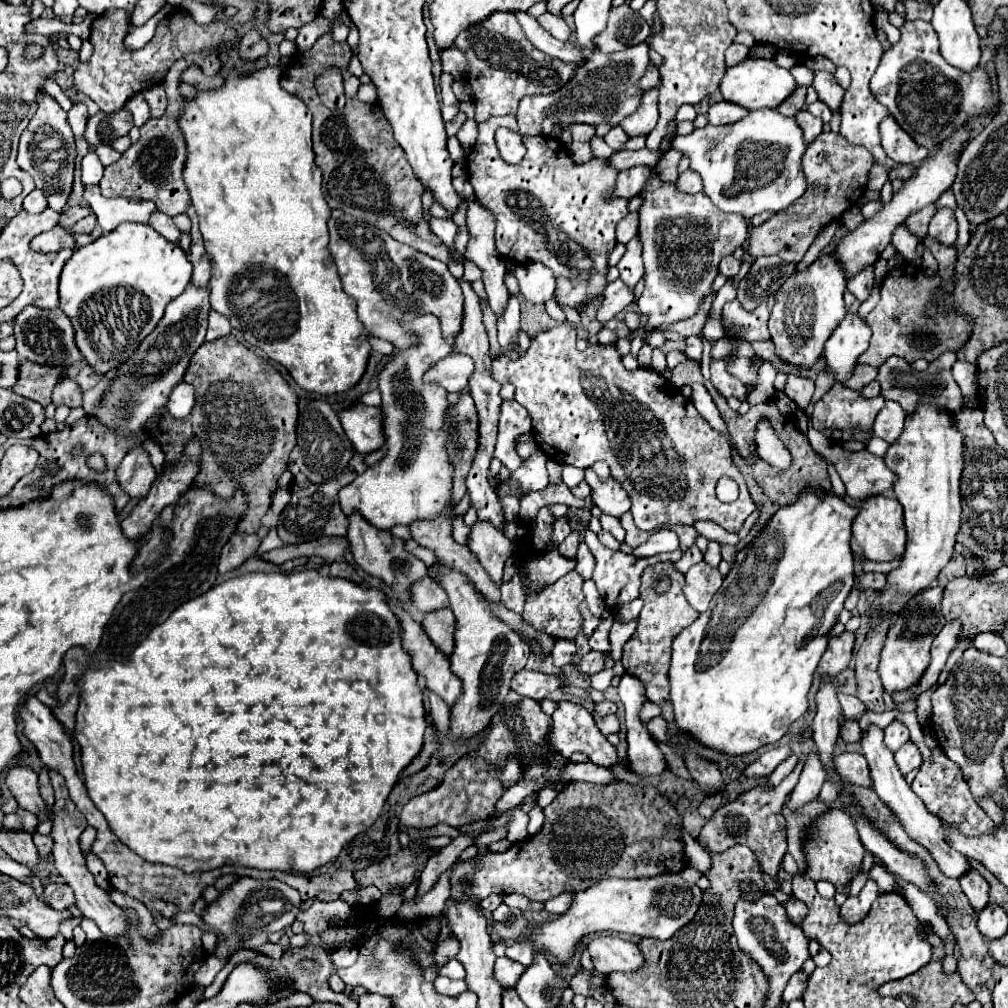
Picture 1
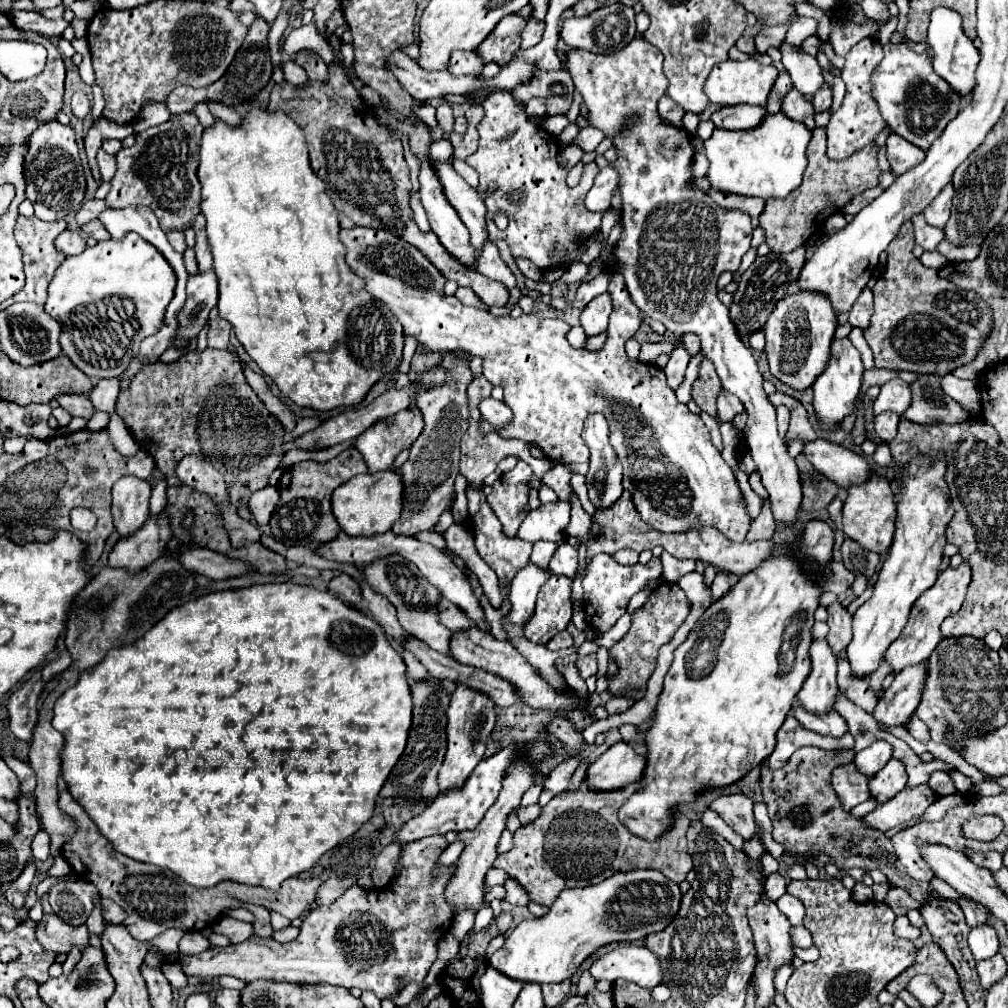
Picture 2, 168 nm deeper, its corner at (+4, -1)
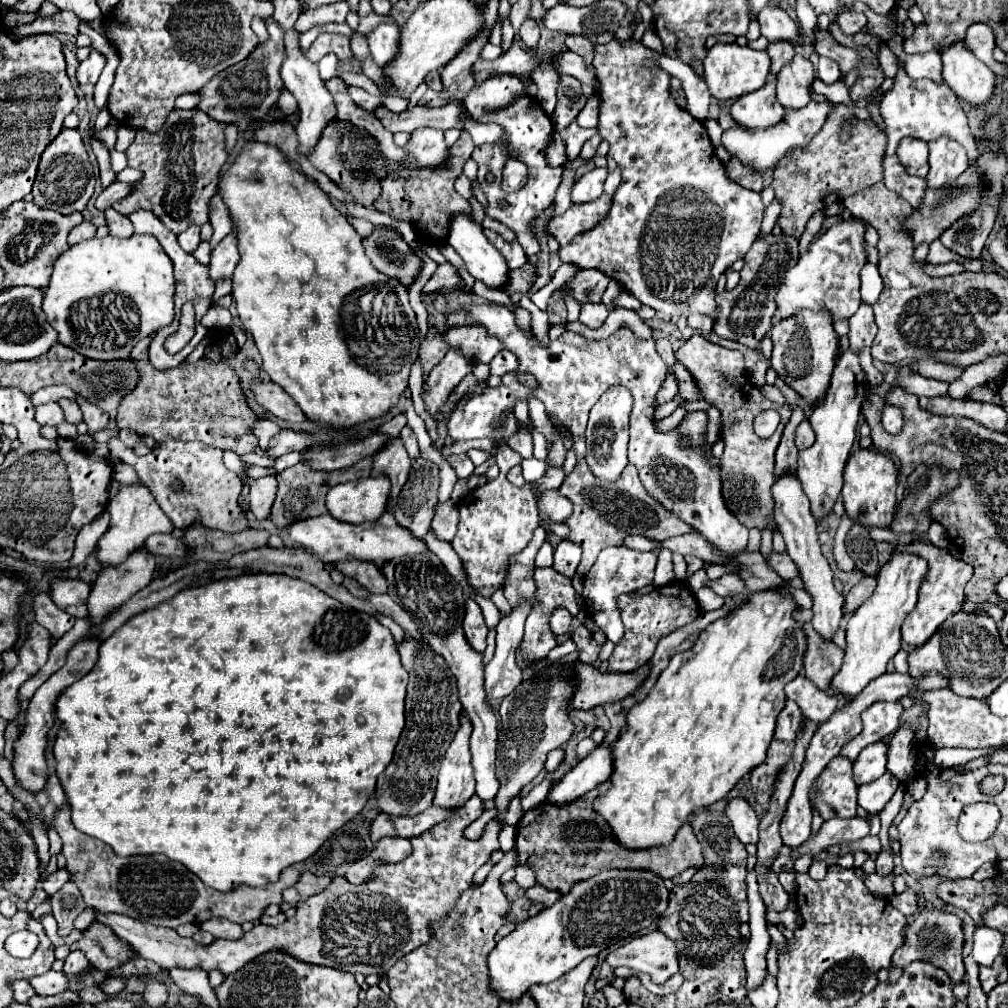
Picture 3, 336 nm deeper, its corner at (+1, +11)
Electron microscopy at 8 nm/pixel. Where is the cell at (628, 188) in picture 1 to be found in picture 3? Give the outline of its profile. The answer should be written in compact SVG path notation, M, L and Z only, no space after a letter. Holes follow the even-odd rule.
M592 169L584 173L572 187L572 203L588 203L600 197L608 169Z

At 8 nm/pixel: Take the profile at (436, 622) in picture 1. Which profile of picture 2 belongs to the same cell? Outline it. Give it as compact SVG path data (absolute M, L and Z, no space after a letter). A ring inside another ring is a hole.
M471 627L467 631L457 631L451 633L449 639L449 655L463 663L463 665L471 665L471 667L479 667L479 669L487 669L489 673L497 673L501 677L507 677L507 681L511 681L517 689L519 695L523 697L523 703L535 707L535 709L551 709L551 711L571 711L577 705L569 699L569 695L565 691L555 691L551 689L551 685L547 685L537 673L535 669L531 669L531 665L527 665L527 661L523 661L523 657L519 655L519 651L507 643L507 641L497 641L493 635L487 633L479 633L479 629Z

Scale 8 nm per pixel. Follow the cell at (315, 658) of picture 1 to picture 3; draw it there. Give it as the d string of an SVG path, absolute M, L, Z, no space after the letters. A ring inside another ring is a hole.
M256 573L256 575L240 575L240 577L232 577L232 579L218 579L218 581L210 581L204 587L186 587L180 593L176 593L172 599L156 605L154 609L146 609L138 615L134 615L132 619L128 619L120 629L116 629L114 635L110 635L106 641L102 641L100 645L100 657L94 665L94 669L82 677L80 681L76 681L74 685L70 685L56 701L56 717L60 721L60 729L56 735L56 743L52 747L54 751L54 759L56 759L56 775L60 779L60 785L66 793L70 811L72 811L72 823L76 825L76 829L80 829L82 833L96 837L100 841L104 841L106 845L112 847L114 855L118 857L130 857L130 855L154 855L154 853L162 853L174 861L180 861L182 865L186 865L192 873L196 873L206 885L218 889L218 891L232 891L238 885L250 885L250 887L262 887L266 883L274 883L278 881L278 875L282 869L308 859L310 855L314 855L322 843L334 833L338 831L342 825L346 825L354 815L358 815L362 811L362 807L366 805L366 801L374 795L376 789L376 779L378 775L386 769L386 765L392 761L394 755L394 747L398 743L398 737L404 729L404 697L406 697L406 669L402 669L398 651L396 651L396 641L390 635L390 631L386 627L382 627L372 615L364 613L364 611L356 611L352 607L342 605L340 601L332 599L330 595L322 593L320 589L316 589L314 585L302 581L302 579L294 579L288 575L278 575L278 573Z

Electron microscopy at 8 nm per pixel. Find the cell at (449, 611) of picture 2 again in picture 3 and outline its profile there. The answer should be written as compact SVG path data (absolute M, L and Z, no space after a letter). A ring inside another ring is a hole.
M472 599L466 601L466 617L464 617L464 625L462 627L464 627L464 635L466 635L466 641L470 643L470 647L474 651L482 653L486 649L488 627L484 623L484 615L482 615L480 607Z

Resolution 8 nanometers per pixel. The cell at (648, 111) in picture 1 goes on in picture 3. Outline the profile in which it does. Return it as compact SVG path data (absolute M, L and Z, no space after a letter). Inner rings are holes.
M588 139L584 145L582 145L582 151L580 151L580 159L584 159L584 161L590 161L592 157L594 157L594 153L596 153L596 149L598 149L598 145L600 145L600 139Z

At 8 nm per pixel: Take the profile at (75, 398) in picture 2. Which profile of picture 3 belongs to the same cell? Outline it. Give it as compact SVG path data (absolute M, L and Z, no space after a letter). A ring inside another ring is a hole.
M78 397L78 405L84 413L84 421L88 425L88 435L94 437L98 431L104 431L108 421L110 421L110 415L100 411L96 405L90 405L88 401L82 401L82 397Z

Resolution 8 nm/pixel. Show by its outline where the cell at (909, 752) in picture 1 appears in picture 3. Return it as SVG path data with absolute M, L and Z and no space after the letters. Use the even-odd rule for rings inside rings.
M884 773L882 779L878 779L878 781L870 783L870 785L860 785L860 789L858 789L858 805L868 815L878 815L884 809L884 805L892 799L898 785L900 783L890 773Z

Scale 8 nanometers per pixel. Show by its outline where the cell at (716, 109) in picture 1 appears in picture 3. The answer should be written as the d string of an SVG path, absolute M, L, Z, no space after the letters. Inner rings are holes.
M768 81L762 89L748 93L732 103L730 115L746 127L768 129L784 119L784 107L778 103L774 93L774 83Z

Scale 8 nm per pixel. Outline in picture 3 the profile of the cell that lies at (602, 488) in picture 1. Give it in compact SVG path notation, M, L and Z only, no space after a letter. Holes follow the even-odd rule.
M610 387L598 403L590 411L588 427L586 427L586 461L596 473L596 477L602 477L606 481L616 481L622 473L622 469L628 463L626 457L626 445L628 445L628 419L632 409L632 395L626 387Z

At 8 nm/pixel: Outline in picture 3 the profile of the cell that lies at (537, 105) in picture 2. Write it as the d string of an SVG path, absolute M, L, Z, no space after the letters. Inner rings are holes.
M540 65L532 71L532 81L538 85L538 103L542 109L552 115L556 107L556 89L560 85L560 73L552 65Z

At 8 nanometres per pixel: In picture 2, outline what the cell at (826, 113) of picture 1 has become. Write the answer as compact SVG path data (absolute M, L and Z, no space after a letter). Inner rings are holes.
M827 85L827 89L823 89L823 93L815 93L811 103L813 103L813 107L815 107L815 113L829 111L829 107L831 107L831 87Z

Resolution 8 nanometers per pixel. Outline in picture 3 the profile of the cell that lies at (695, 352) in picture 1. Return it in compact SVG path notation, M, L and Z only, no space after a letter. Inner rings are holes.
M690 315L688 317L688 325L696 333L710 333L712 331L712 319L710 319L710 315Z

